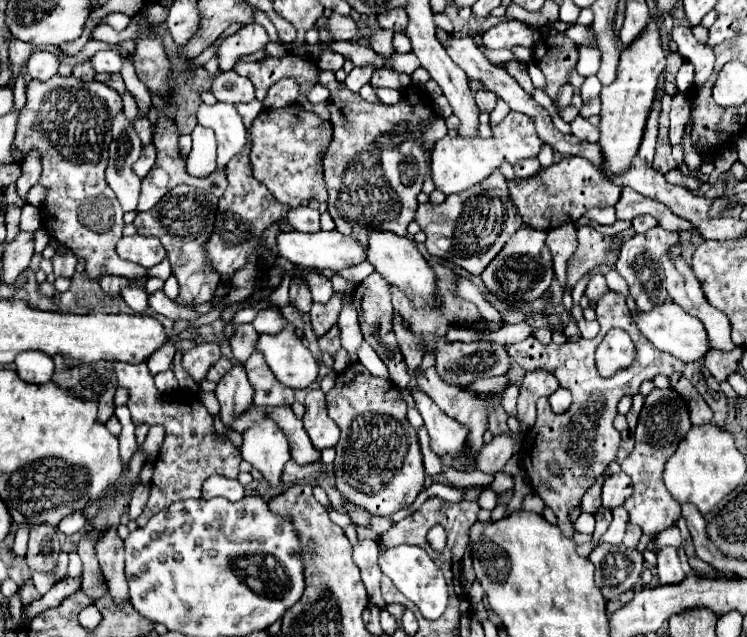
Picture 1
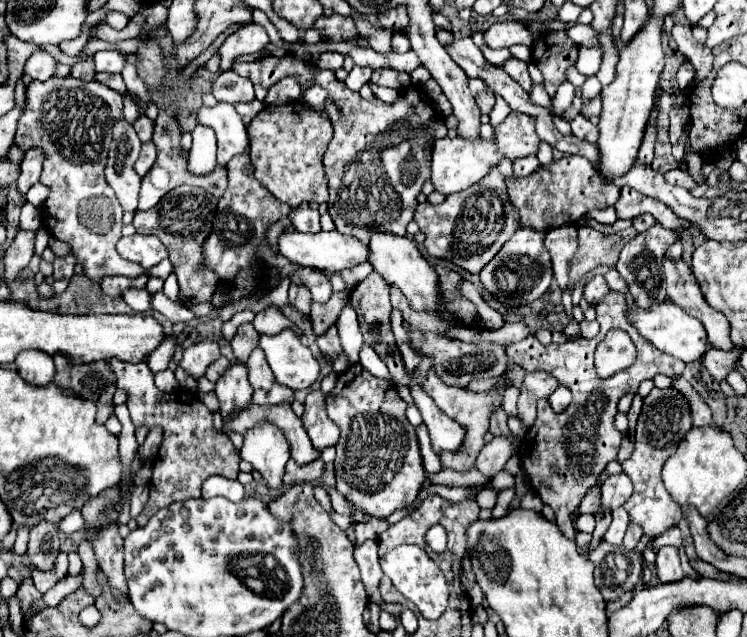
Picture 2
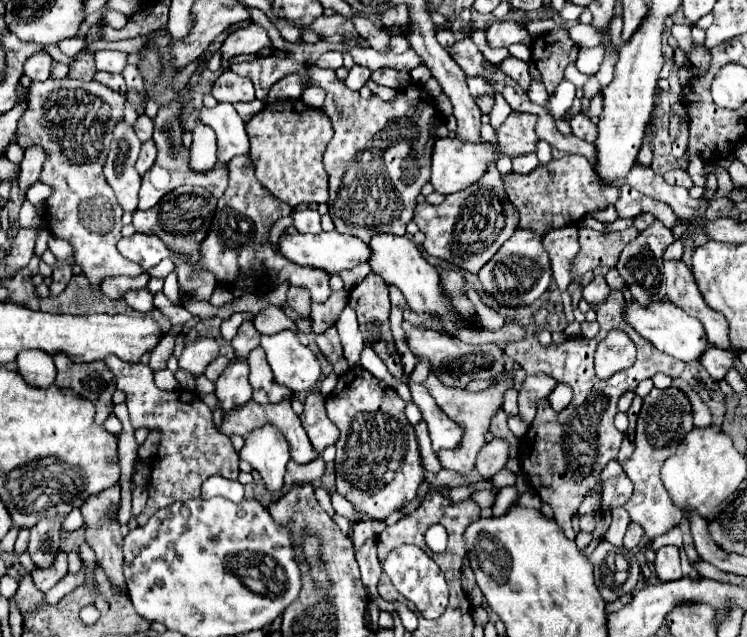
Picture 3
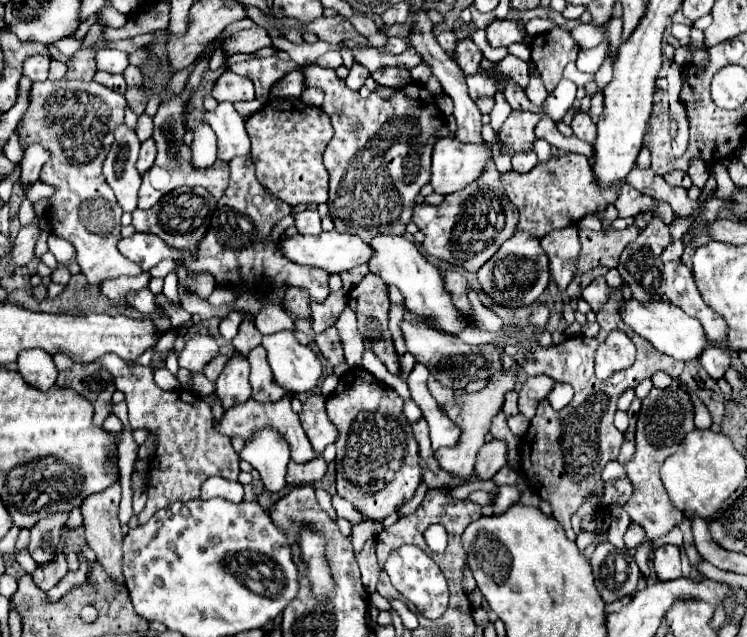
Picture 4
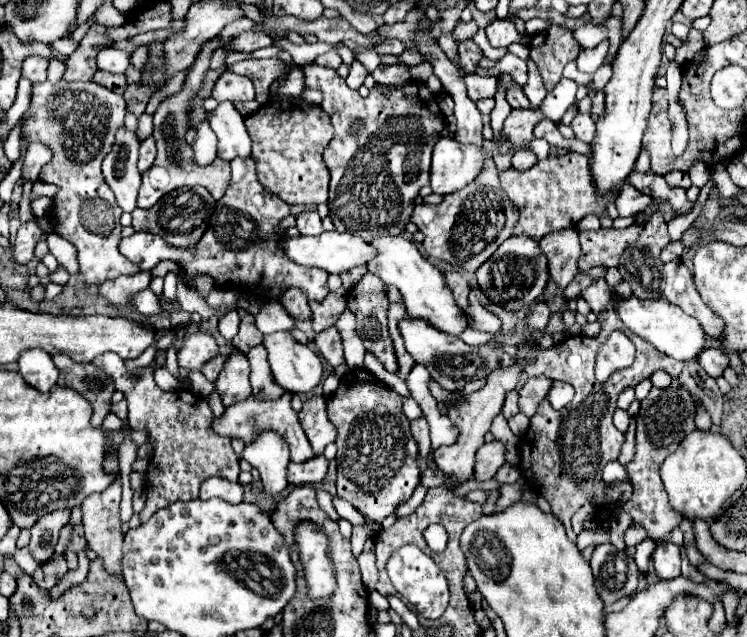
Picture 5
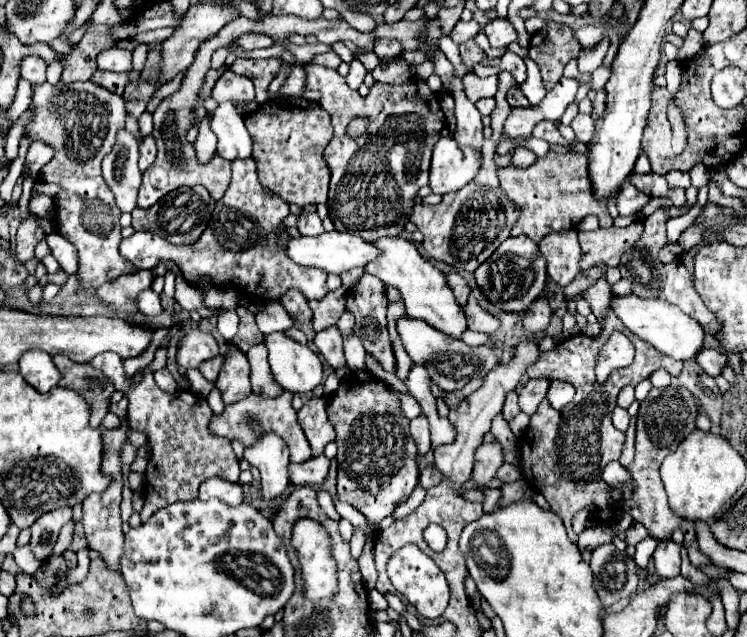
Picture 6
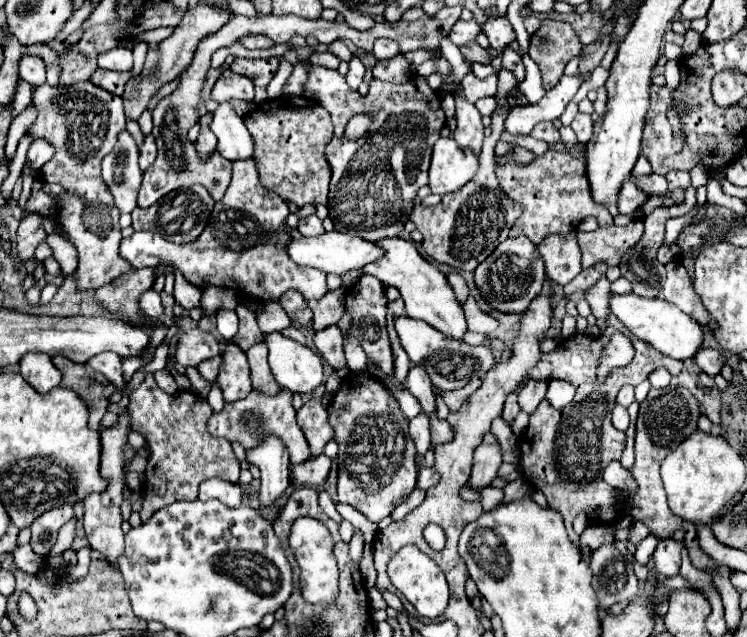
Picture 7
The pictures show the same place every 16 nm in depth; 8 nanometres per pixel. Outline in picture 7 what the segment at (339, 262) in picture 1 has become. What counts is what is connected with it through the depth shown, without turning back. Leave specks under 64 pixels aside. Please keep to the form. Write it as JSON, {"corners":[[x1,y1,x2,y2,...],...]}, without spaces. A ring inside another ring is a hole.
{"corners":[[332,230,332,232,326,232,324,236,318,236,318,238,292,240,288,244,288,254,300,266,310,266,310,268,318,268,318,270,322,270,326,274,338,274,338,276,342,276,342,274,346,274,350,270,362,268,362,266,366,266,366,264,382,258,384,250,380,246,376,246,374,242,362,240,360,236]]}

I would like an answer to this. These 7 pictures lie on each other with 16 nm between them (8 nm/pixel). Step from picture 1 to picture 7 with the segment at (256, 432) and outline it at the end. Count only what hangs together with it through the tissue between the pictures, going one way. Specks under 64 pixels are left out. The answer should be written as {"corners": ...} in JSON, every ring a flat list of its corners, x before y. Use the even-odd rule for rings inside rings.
{"corners":[[270,436,254,450,246,450,246,458,262,472,258,500,270,508,288,488,288,450,276,436]]}

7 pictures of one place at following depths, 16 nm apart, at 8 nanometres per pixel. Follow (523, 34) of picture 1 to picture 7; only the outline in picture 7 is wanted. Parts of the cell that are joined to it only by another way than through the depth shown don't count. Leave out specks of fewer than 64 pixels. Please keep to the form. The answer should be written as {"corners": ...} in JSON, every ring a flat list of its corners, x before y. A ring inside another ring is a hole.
{"corners":[[490,16,490,18,486,18,486,22,482,24,482,32,488,36,490,46,494,50,506,48,516,38,516,34,514,34,514,30,512,30,506,16]]}

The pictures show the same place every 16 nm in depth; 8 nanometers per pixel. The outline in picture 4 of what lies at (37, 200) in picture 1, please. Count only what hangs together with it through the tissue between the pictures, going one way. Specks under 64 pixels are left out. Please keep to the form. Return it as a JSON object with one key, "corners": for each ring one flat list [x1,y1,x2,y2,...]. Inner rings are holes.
{"corners":[[36,182,36,184,30,188,28,198,30,198,30,202,36,202,36,200,40,200,40,198,44,198,44,196,52,196,52,192,54,192,54,190,56,190,56,188,52,188,50,184]]}

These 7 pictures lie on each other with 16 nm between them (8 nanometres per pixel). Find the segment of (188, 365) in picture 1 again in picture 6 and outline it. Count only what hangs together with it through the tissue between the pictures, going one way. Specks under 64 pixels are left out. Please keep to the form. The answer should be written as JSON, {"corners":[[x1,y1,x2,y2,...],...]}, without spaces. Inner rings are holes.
{"corners":[[200,328,182,330,176,362,184,368,198,368,204,360,218,356,218,342,212,334,202,332]]}

